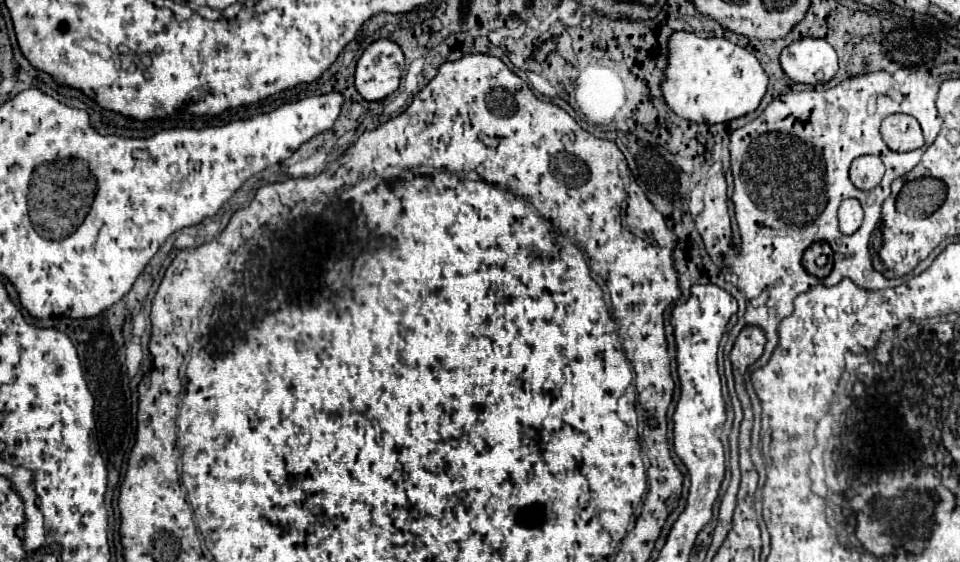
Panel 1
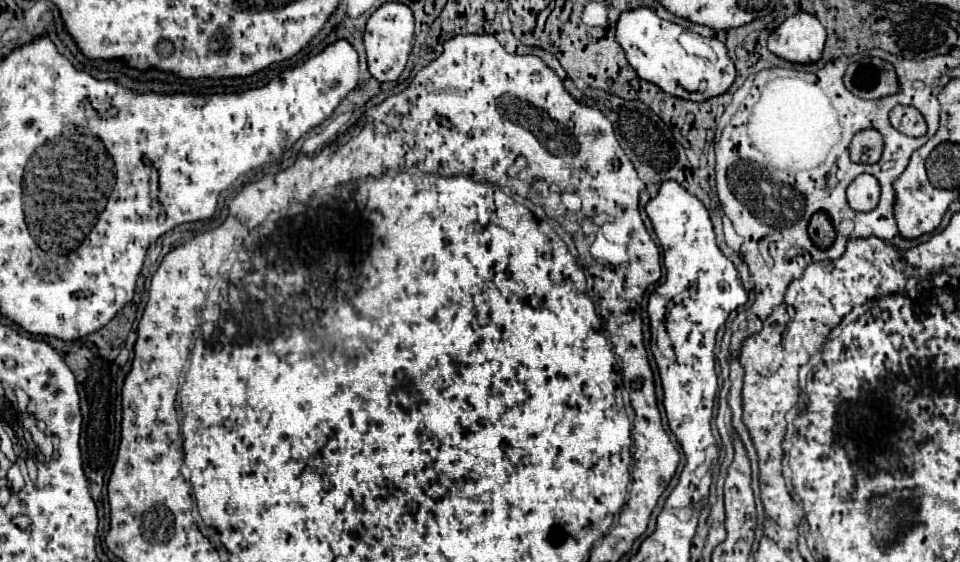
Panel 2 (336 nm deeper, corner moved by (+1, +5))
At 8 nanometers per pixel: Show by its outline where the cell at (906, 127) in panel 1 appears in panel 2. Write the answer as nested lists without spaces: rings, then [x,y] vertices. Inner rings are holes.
[[[895,106],[889,114],[893,128],[903,132],[905,136],[925,136],[927,124],[919,110],[913,106]]]

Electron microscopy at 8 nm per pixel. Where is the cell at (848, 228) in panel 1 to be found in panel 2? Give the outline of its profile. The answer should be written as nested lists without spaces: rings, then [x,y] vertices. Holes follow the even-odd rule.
[[[859,174],[847,188],[849,206],[857,212],[869,212],[877,206],[881,196],[881,186],[875,176]]]

